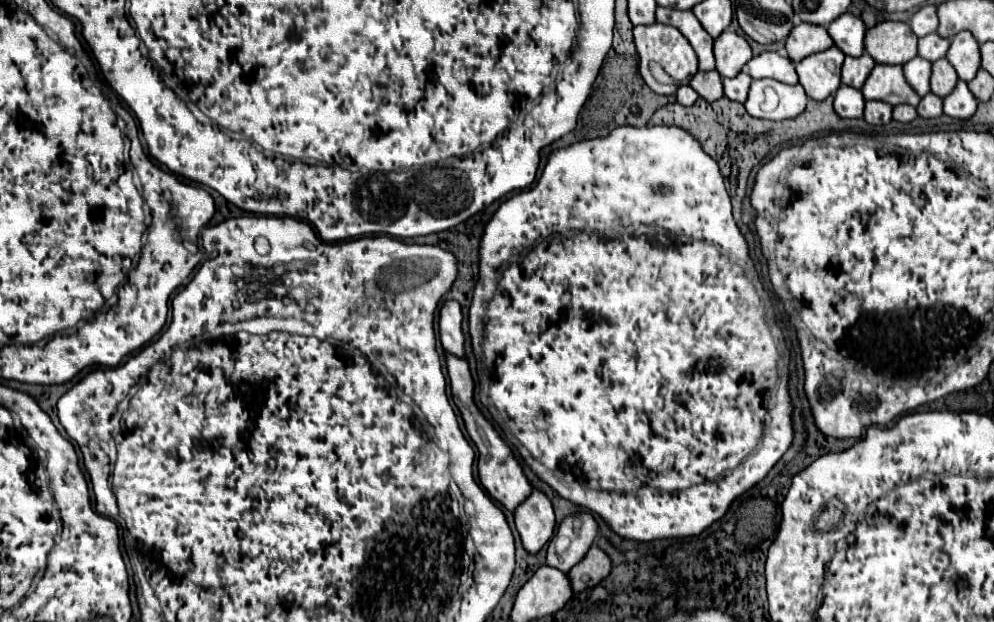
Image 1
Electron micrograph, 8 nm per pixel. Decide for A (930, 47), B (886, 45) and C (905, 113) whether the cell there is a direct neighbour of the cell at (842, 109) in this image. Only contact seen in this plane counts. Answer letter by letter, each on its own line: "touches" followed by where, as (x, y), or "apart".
A: apart
B: apart
C: apart

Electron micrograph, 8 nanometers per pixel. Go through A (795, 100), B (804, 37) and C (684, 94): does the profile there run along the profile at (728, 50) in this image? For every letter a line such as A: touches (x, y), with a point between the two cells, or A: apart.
A: apart
B: apart
C: apart

